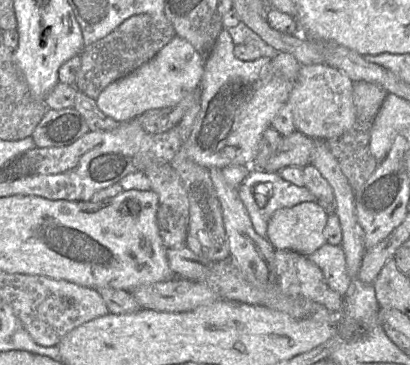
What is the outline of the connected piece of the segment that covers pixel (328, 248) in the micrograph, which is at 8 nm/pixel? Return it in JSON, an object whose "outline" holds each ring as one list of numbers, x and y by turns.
{"outline":[[324,244,307,257,320,268,329,288,344,297,351,278,347,273,343,248]]}

